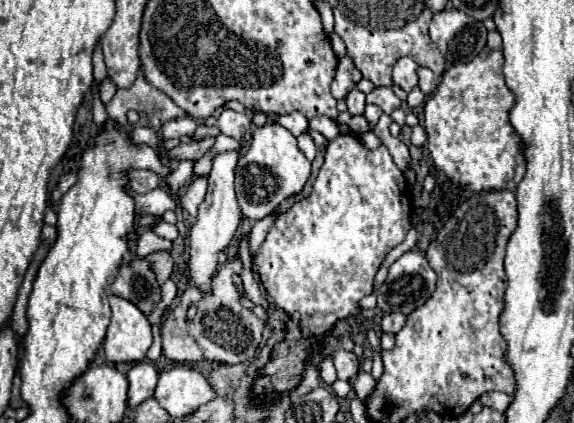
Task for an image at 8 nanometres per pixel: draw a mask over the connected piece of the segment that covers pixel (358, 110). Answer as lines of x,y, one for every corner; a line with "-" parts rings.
352,90
346,96
346,104
348,104
348,112
350,114
362,114
364,112
364,94
360,90

